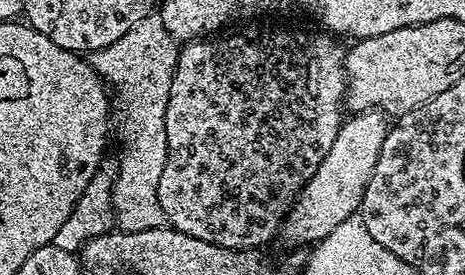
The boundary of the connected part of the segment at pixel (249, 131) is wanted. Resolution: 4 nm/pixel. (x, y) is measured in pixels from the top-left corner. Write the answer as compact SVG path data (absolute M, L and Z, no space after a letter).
M262 26L259 30L238 30L235 34L203 36L197 40L187 41L179 49L176 72L172 76L172 92L168 92L166 113L168 156L164 160L164 172L160 172L158 185L162 217L173 229L188 236L196 236L196 240L208 240L208 244L233 250L265 247L265 242L270 241L273 236L275 238L281 231L282 222L290 210L290 205L298 198L312 172L320 168L320 160L328 156L328 148L332 148L332 140L336 140L336 132L344 121L346 50L338 43L341 41L335 35L314 30L297 30L294 26Z

